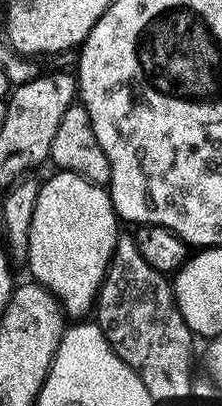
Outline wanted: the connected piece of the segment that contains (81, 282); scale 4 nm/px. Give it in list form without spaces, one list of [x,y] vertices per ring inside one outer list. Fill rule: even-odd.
[[[58,170],[57,175],[50,177],[46,183],[40,184],[35,213],[31,217],[31,233],[29,234],[29,271],[34,280],[47,288],[56,297],[66,316],[85,317],[94,310],[97,302],[97,291],[109,268],[111,257],[118,250],[117,226],[119,220],[113,203],[109,200],[108,190],[100,183],[92,183],[73,171]]]

